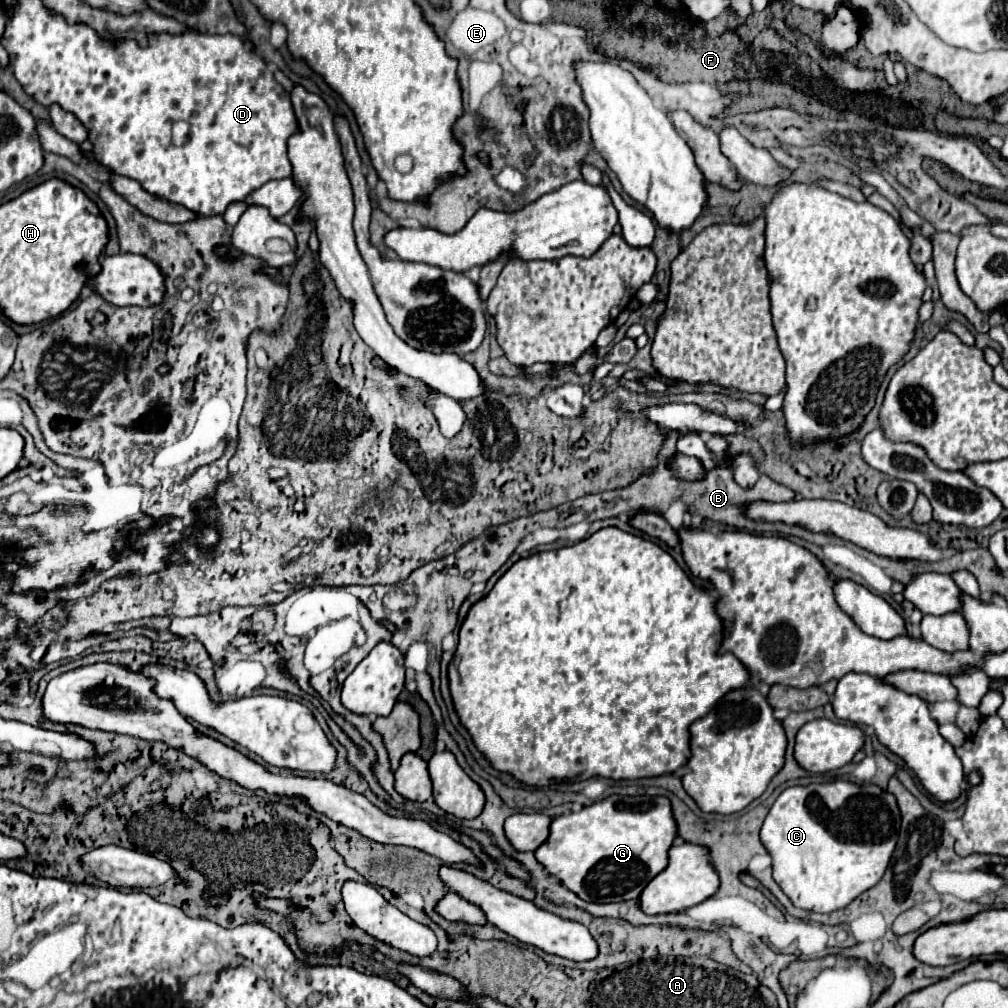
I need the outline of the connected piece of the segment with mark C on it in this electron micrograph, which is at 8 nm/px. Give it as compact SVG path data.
M832 779L826 783L784 789L764 819L760 839L772 857L774 879L790 901L806 911L832 913L848 907L852 899L872 889L882 879L892 859L892 851L896 849L900 821L900 809L890 791L884 791L874 783L856 785L852 781Z

